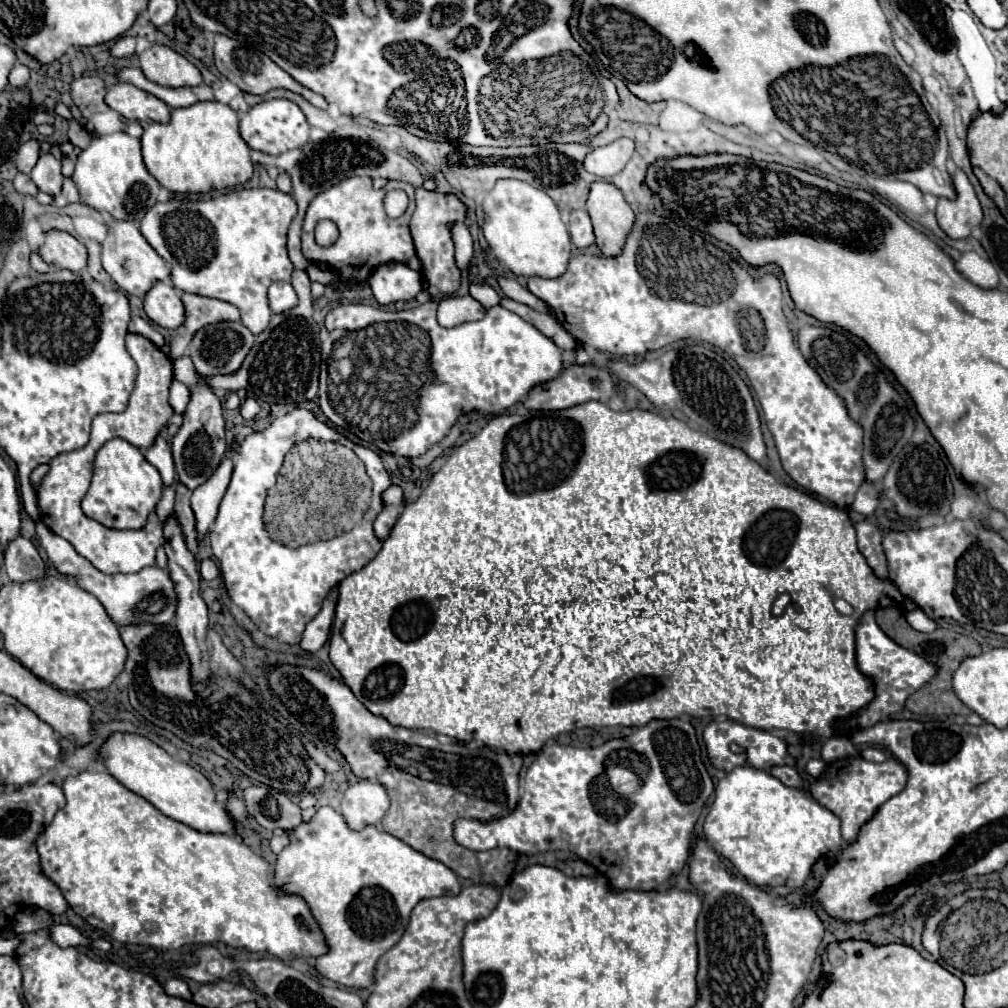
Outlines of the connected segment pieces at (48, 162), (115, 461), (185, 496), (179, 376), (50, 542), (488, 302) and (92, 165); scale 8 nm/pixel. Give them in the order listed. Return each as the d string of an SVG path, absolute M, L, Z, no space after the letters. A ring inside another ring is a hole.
M42 153L36 167L30 173L34 185L50 195L58 195L62 191L62 173L60 173L60 161L50 155L50 153Z
M110 439L94 461L92 485L82 499L82 511L86 517L110 527L110 529L142 529L148 515L154 511L162 497L162 479L142 451L124 439Z
M178 483L174 515L180 523L180 529L182 529L182 535L184 535L188 549L196 554L199 550L199 542L196 529L194 529L194 513L192 513L192 507L190 507L190 493L192 491L186 489L186 485Z
M188 357L174 359L174 379L180 381L180 383L184 383L184 385L188 385L188 387L194 385L194 383L198 383L198 381L202 381L198 377L198 373L194 371L194 365L192 365L192 361Z
M42 521L36 523L36 533L40 537L40 545L46 549L50 561L56 565L56 569L60 573L68 573L72 577L76 577L78 585L96 595L98 601L104 605L104 609L108 611L108 615L118 623L118 625L138 625L138 623L170 623L176 617L176 607L178 607L178 597L174 591L174 583L170 579L168 569L160 569L156 565L146 567L138 573L116 573L116 575L106 575L98 569L94 569L94 565L90 565L84 557L78 557L78 553L74 553L74 547L62 539L62 537L54 537L54 533L50 533L50 529L46 529L46 525L42 525Z
M470 285L470 295L476 301L480 301L484 305L484 309L490 309L490 307L500 303L500 295L488 285Z
M124 131L94 137L92 143L80 151L76 161L76 179L72 175L72 181L76 183L84 205L108 211L114 219L124 221L140 221L156 203L156 195L160 191L160 183L148 173L142 161L140 139L130 137Z

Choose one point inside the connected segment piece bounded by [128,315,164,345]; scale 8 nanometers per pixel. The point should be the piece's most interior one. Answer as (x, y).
(138, 325)

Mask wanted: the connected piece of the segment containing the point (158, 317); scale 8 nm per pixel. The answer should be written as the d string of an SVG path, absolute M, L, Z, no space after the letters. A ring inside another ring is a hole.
M156 281L152 285L152 289L144 297L144 311L156 325L168 329L176 329L178 325L182 325L182 301L174 285L168 281Z

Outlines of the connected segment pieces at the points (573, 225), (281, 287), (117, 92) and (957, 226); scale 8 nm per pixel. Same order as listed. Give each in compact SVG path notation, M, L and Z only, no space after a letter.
M576 209L570 213L570 237L572 243L580 249L590 247L594 243L594 231L592 231L592 223L590 217L584 209Z
M274 281L268 289L268 299L270 299L272 313L290 311L296 305L296 293L292 285L286 281Z
M116 83L106 91L104 97L106 105L114 111L118 111L124 119L136 119L136 121L158 121L166 123L170 119L170 107L160 101L158 97L130 85L130 83Z
M956 169L952 173L952 187L956 191L954 199L940 197L936 205L936 219L938 225L948 233L952 239L964 239L970 235L974 227L982 221L982 207L970 185L966 173Z

